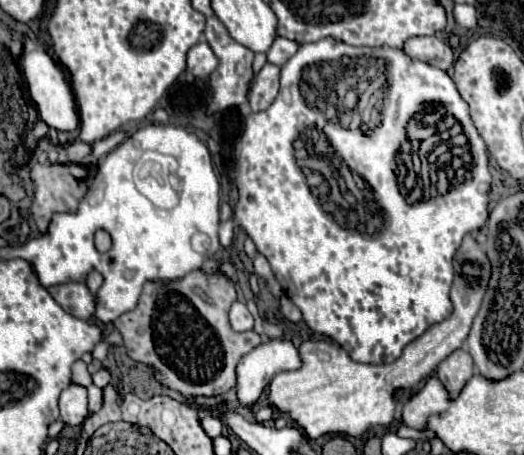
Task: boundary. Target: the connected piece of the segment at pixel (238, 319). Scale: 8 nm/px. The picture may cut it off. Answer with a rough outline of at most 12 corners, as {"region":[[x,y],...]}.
{"region":[[244,302],[230,308],[230,324],[238,332],[252,330],[254,318]]}

